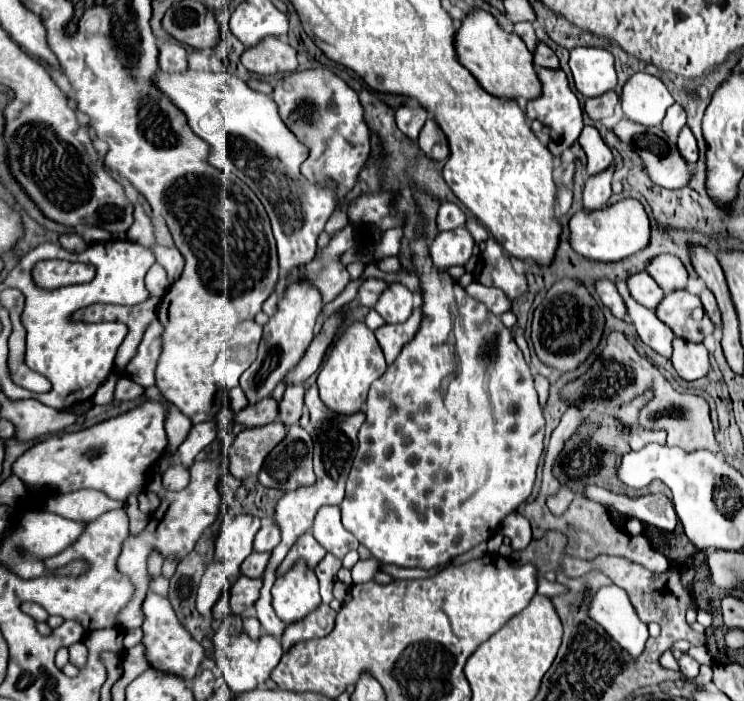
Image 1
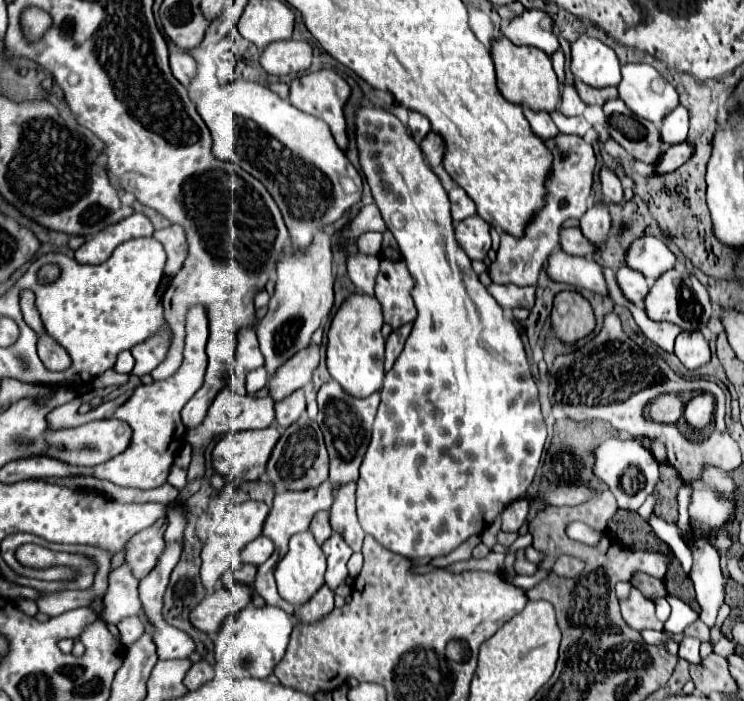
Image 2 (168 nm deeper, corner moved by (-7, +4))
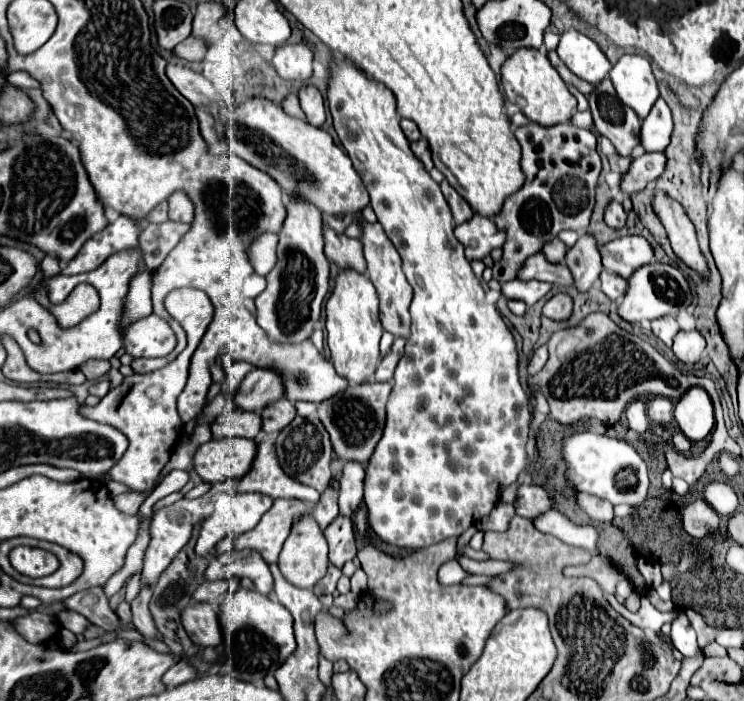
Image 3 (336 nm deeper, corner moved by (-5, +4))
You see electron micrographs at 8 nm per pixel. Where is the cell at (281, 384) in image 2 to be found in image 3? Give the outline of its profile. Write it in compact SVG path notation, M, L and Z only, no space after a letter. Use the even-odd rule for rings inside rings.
M252 369L240 383L240 389L236 391L232 403L242 411L260 413L262 407L276 403L282 397L284 397L284 387L278 375L274 375L274 371Z

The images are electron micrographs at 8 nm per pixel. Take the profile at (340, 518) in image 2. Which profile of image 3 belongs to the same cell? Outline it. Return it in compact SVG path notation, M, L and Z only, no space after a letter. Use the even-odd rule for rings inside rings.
M346 461L340 477L340 513L352 517L362 501L364 489L364 465L358 461Z

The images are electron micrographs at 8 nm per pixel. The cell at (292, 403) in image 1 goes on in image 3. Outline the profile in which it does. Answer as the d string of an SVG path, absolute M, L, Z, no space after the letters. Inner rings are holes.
M278 399L276 403L272 403L270 407L264 407L260 417L262 417L262 431L268 435L276 435L280 433L296 415L294 405L288 399Z

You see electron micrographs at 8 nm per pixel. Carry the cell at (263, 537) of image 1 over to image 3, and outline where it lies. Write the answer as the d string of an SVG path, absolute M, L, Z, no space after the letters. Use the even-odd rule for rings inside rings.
M234 551L218 555L210 561L210 565L204 571L206 581L218 581L218 579L230 579L230 577L250 577L256 585L256 591L262 595L274 593L274 579L268 569L268 563L256 553L256 551Z

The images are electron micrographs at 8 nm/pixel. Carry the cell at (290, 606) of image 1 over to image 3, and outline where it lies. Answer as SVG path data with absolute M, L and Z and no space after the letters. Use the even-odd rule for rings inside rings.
M306 513L302 517L298 517L290 529L290 535L282 547L278 565L282 575L286 575L286 579L290 579L290 583L294 583L296 587L302 589L312 589L324 575L326 575L326 567L328 567L328 543L326 537L322 533L322 529L318 527L318 523L314 521L312 513Z

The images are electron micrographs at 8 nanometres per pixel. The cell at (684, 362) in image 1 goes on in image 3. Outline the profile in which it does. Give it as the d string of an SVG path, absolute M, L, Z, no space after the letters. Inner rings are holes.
M694 329L694 331L680 331L680 333L676 333L672 351L682 363L698 363L700 357L702 357L704 347L706 347L706 341Z

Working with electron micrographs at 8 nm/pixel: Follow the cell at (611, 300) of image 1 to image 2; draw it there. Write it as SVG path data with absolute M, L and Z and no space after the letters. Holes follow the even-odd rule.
M556 247L548 257L548 275L550 279L568 283L576 289L608 295L602 267L592 257L572 257Z

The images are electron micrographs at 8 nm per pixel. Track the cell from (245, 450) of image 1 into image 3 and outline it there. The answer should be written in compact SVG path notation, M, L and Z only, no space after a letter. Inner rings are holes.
M210 439L196 449L192 469L204 483L214 485L242 477L250 469L250 459L254 459L252 439Z

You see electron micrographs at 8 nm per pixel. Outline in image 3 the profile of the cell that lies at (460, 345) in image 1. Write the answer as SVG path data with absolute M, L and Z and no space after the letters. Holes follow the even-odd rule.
M334 55L328 77L328 107L340 143L362 177L370 193L370 205L388 239L398 249L406 279L414 289L410 305L412 335L392 379L382 441L366 465L364 505L370 529L382 541L400 549L424 549L446 537L462 535L472 523L488 515L504 487L514 483L526 467L528 395L518 379L514 337L496 305L486 303L484 289L472 273L462 245L454 239L450 207L440 193L440 185L418 163L400 129L392 91L366 77L352 61Z

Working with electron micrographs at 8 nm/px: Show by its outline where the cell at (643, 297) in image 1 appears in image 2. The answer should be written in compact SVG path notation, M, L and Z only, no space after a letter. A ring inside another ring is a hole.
M620 267L618 273L616 273L616 279L620 283L620 289L624 291L624 295L636 303L636 305L642 305L650 287L648 287L648 281L644 275L640 275L640 271L632 271L630 267Z

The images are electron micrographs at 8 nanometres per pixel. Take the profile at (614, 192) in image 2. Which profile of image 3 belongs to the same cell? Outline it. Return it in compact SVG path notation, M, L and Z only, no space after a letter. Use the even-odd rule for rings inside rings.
M610 201L608 207L606 207L606 215L604 215L604 221L608 227L612 229L622 229L626 225L626 213L622 209L622 205L618 201Z

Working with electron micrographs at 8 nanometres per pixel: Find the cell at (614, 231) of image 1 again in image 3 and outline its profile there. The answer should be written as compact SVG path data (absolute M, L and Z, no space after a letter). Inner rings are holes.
M556 237L556 239L552 239L550 243L546 243L542 247L542 253L550 263L560 263L564 259L564 255L566 255L566 245Z

